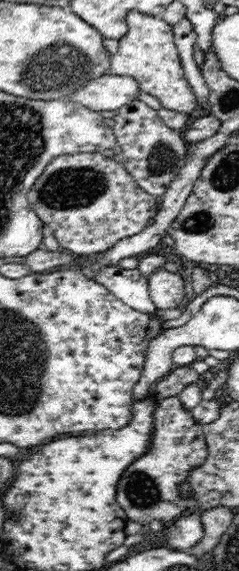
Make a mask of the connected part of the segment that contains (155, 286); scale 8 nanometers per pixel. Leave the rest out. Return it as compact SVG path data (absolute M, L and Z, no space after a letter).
M165 268L148 275L148 290L156 309L175 309L183 303L186 273L171 273Z

